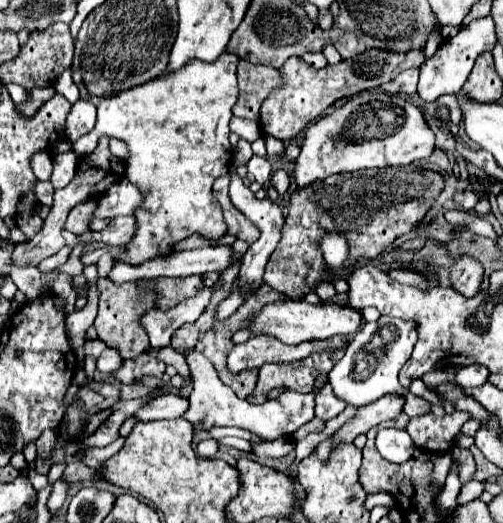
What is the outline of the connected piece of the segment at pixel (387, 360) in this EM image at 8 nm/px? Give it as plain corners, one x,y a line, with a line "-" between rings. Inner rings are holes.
386,319
386,325
364,325
362,331
358,331
354,335
354,339
350,341
350,345
344,351
344,357
334,365
334,369
328,373
330,385
334,389
334,393
344,399
350,405
356,407
364,407
376,399
380,399
386,393
398,393
406,397
406,405
404,405
404,413
408,417
422,417
424,413
430,413
430,403
412,395
408,389
402,389
398,383
398,371
402,369
402,365
410,359
412,347
416,343
416,325
412,325
412,321
394,321
394,319
-
380,331
388,331
388,337
380,343
380,349
372,349
372,341

